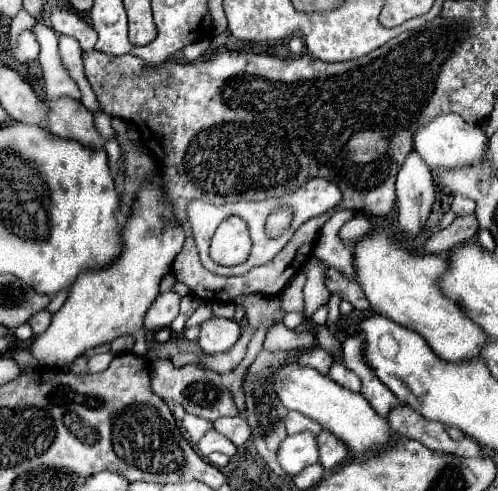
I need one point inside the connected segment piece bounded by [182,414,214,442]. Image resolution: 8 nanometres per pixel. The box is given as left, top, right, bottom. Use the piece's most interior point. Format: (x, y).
(196, 427)

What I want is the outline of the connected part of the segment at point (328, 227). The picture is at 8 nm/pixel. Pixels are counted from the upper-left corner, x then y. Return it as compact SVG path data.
M338 210L322 228L316 246L314 256L318 260L324 260L324 264L342 270L344 278L354 278L354 252L352 248L346 248L344 242L338 238L338 230L346 220L350 220L356 212L354 210Z

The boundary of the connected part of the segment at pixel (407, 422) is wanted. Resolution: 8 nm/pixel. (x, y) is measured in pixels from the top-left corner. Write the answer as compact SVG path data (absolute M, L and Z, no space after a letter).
M400 404L400 406L392 408L390 414L388 414L388 422L390 422L390 428L392 428L394 434L418 440L432 450L440 450L440 452L446 452L446 454L456 454L460 458L482 456L480 446L472 438L452 440L446 432L444 424L422 418L410 406Z

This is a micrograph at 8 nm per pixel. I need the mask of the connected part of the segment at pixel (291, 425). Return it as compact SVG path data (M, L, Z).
M290 412L290 414L286 416L286 430L288 430L288 434L298 434L298 432L308 430L308 432L312 432L312 434L318 436L318 434L322 432L322 426L316 424L314 420L306 418L306 416L300 414L300 412Z

